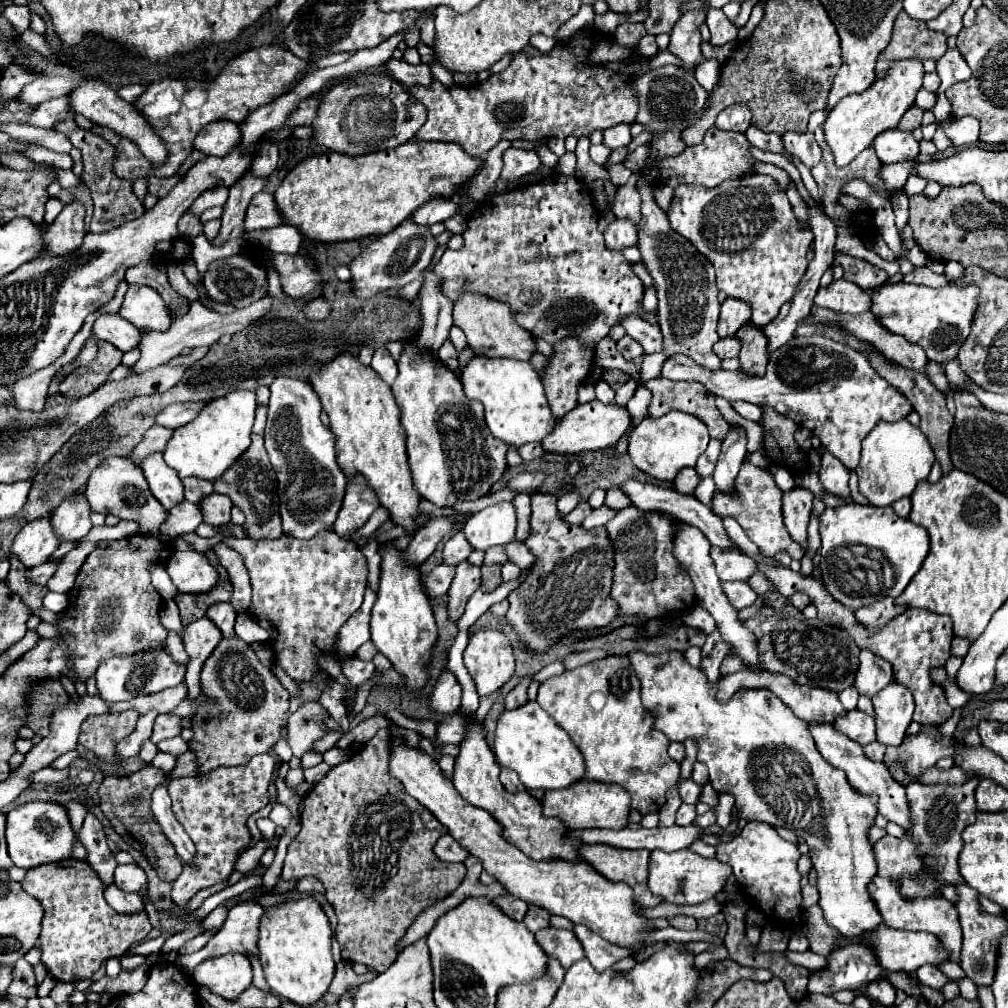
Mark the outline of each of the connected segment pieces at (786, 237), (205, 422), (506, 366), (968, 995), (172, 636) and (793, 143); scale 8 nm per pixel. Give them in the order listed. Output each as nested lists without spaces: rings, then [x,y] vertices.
[[[744,175],[736,179],[726,179],[718,187],[700,187],[700,185],[678,185],[674,189],[674,199],[666,211],[670,225],[676,233],[686,237],[716,269],[718,289],[728,297],[748,301],[752,305],[752,323],[764,327],[766,317],[776,317],[780,307],[790,301],[806,273],[808,259],[806,253],[814,241],[814,233],[808,225],[802,225],[792,211],[792,205],[784,189],[770,175]]]
[[[236,389],[224,397],[208,401],[198,417],[190,421],[184,427],[178,427],[164,449],[164,461],[172,469],[178,471],[178,475],[184,477],[202,477],[202,479],[216,479],[244,449],[250,445],[250,433],[252,433],[252,421],[254,421],[254,409],[256,409],[256,393],[246,389]]]
[[[474,355],[460,371],[460,381],[464,393],[470,399],[478,399],[486,411],[486,425],[492,435],[512,447],[542,441],[550,429],[556,425],[556,419],[550,413],[546,403],[544,387],[538,373],[528,361],[518,359],[492,359],[484,355]]]
[[[967,977],[956,981],[960,988],[960,993],[964,995],[964,998],[974,1000],[978,999],[977,987],[976,985]]]
[[[168,631],[166,649],[168,649],[168,653],[174,657],[174,661],[178,661],[178,663],[188,663],[188,655],[186,655],[186,651],[184,651],[184,647],[182,647],[182,639],[178,637],[178,633]]]
[[[804,131],[804,133],[784,133],[782,135],[782,143],[784,143],[784,149],[790,153],[790,155],[796,155],[802,159],[804,165],[808,167],[814,167],[820,163],[822,159],[822,149],[818,147],[816,139],[814,139],[814,133],[810,131]]]

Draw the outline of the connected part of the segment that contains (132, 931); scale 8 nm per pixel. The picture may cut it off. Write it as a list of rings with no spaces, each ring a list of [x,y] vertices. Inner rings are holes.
[[[64,859],[52,865],[28,869],[22,887],[44,907],[40,947],[48,973],[58,981],[78,981],[92,977],[98,967],[114,957],[124,955],[134,943],[140,943],[152,929],[146,913],[116,913],[104,901],[104,883],[86,861]]]

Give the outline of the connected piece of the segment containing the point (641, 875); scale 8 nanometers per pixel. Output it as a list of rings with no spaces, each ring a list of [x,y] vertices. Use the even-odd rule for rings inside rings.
[[[580,845],[578,853],[600,875],[612,881],[626,881],[634,889],[634,897],[642,907],[656,907],[660,903],[660,897],[654,897],[646,885],[650,857],[648,849],[628,851],[610,845]]]

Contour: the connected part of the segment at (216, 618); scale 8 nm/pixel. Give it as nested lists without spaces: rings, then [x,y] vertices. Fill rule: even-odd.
[[[214,603],[208,607],[206,617],[222,631],[222,635],[226,639],[234,637],[234,619],[236,619],[236,611],[232,609],[230,603]]]

